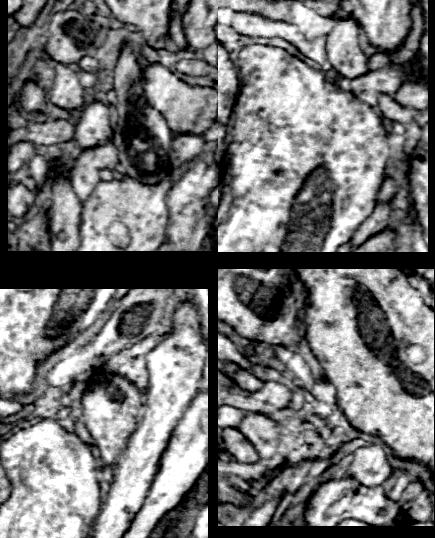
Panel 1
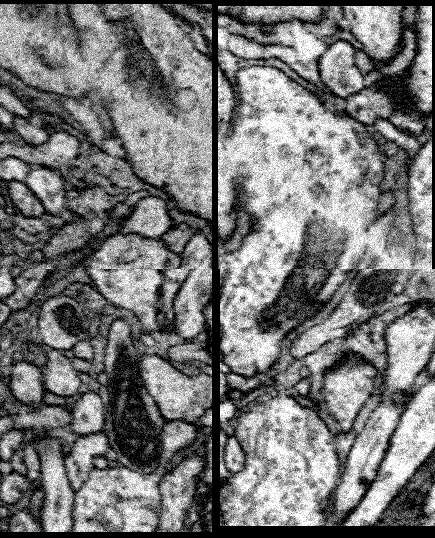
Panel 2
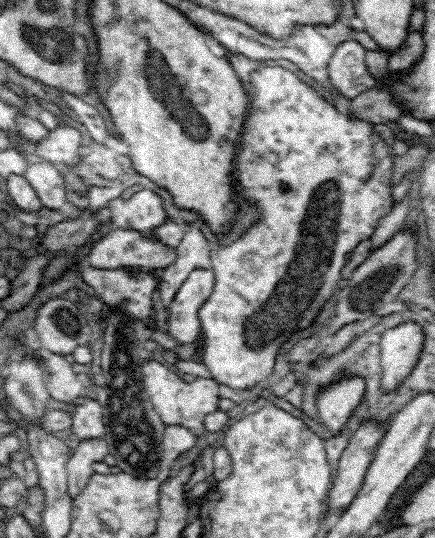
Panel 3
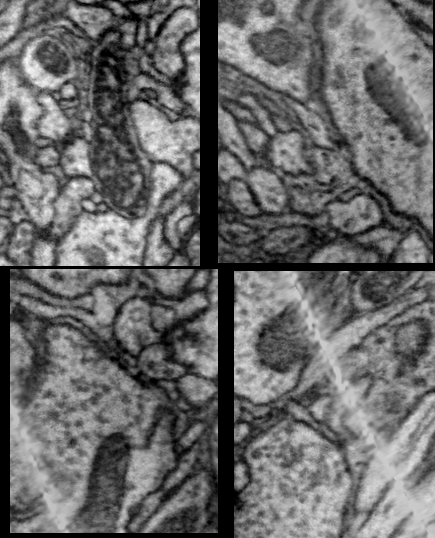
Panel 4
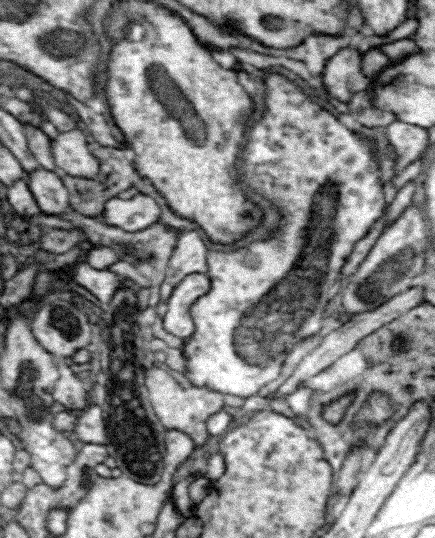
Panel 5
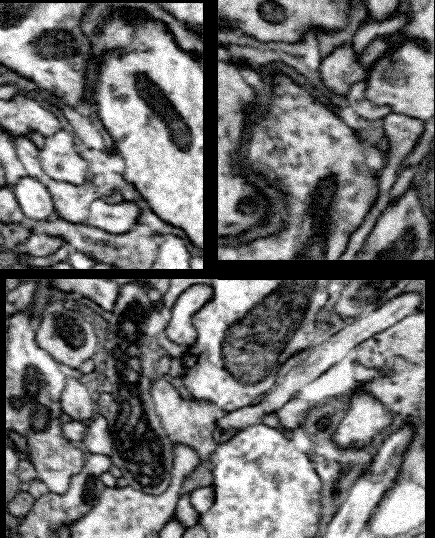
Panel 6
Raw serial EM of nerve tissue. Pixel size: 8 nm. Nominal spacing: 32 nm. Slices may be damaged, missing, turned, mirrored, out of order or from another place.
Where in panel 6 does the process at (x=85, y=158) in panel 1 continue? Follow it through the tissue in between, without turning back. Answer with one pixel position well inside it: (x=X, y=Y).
(x=40, y=528)

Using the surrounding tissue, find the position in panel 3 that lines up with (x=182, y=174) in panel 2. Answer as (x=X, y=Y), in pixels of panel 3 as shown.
(x=180, y=167)

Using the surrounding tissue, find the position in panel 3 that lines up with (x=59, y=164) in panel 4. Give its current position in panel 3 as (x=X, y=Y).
(x=72, y=428)

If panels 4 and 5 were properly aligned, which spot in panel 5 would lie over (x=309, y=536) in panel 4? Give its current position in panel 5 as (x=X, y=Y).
(x=288, y=525)

